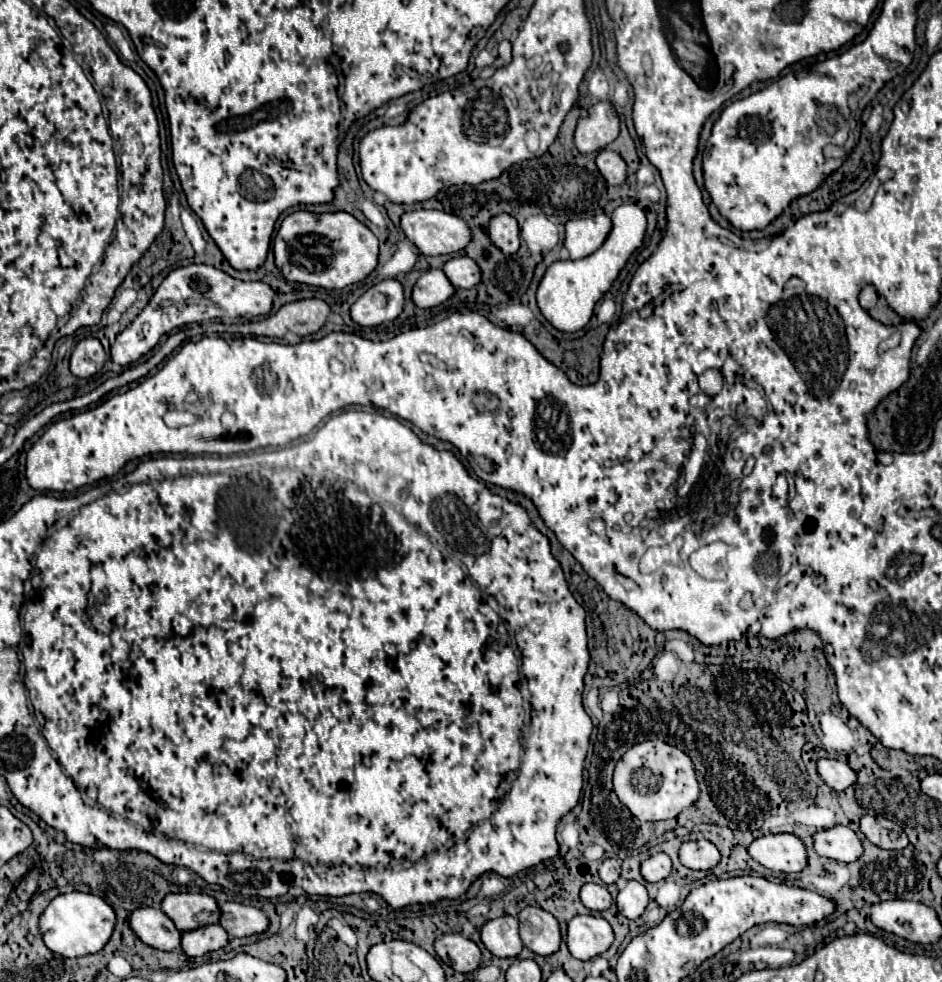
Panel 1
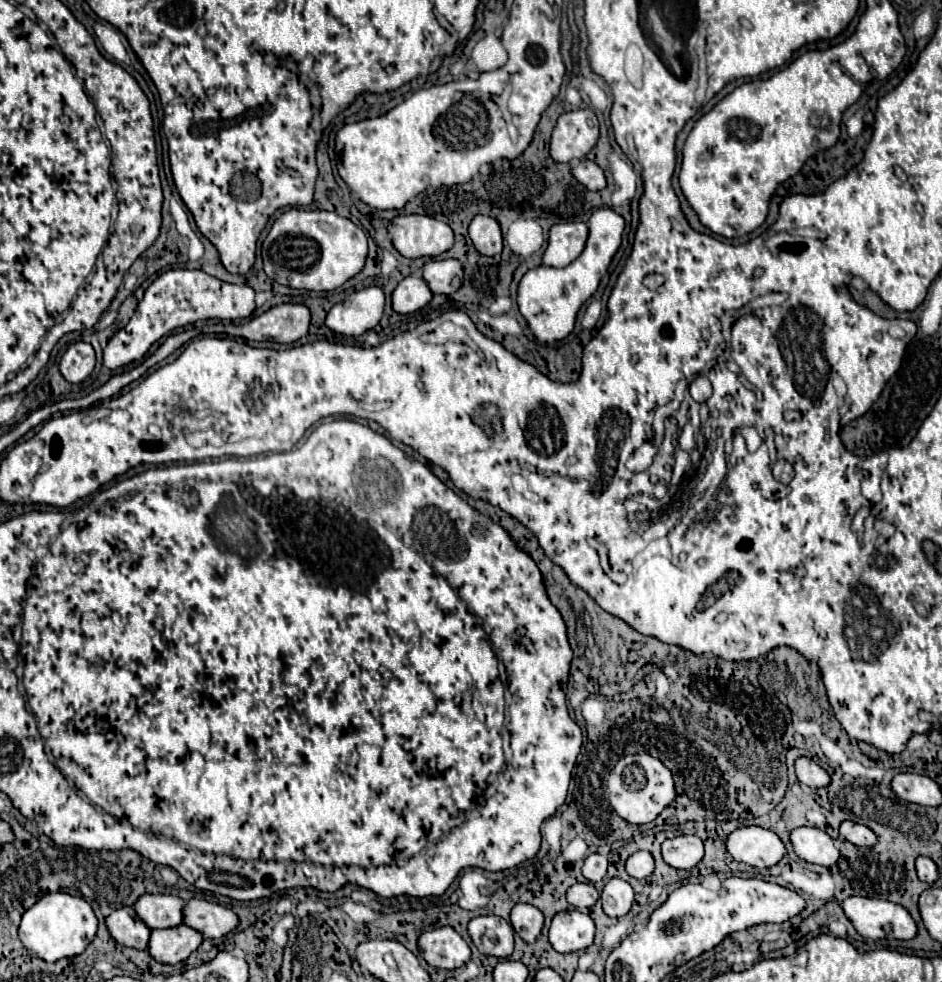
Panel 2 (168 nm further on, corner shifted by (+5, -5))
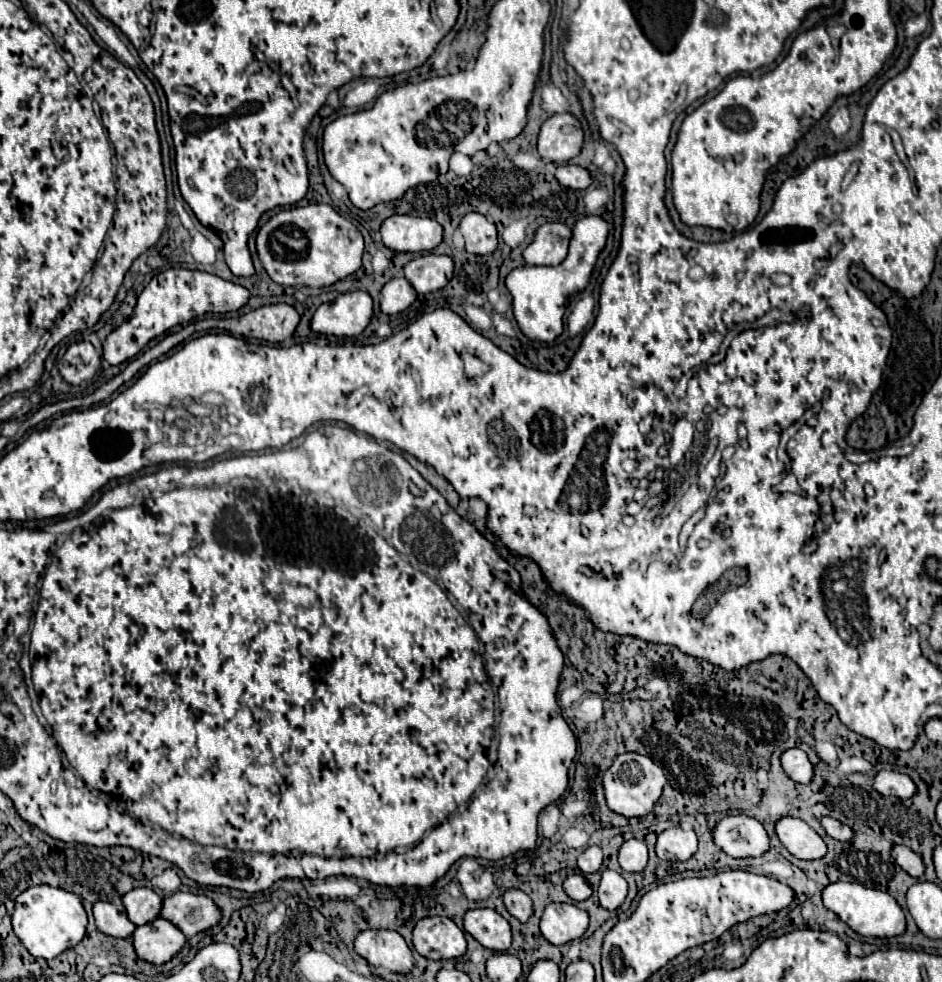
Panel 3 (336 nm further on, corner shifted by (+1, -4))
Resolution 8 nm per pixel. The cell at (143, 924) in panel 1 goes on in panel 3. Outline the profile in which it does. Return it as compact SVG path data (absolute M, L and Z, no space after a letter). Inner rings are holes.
M95 902L93 918L99 932L115 938L129 938L131 930L135 930L133 922L127 922L127 914L121 904L111 902Z

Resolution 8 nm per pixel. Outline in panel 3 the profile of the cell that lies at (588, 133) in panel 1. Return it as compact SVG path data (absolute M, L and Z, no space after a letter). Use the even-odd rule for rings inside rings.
M553 114L541 124L537 138L537 150L541 158L561 164L577 156L581 152L581 146L583 132L571 114Z

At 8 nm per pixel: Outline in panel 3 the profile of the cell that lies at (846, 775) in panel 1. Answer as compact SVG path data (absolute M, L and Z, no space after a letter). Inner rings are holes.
M801 748L785 750L781 754L781 768L791 780L799 784L809 784L813 780L813 764L807 760L807 754Z

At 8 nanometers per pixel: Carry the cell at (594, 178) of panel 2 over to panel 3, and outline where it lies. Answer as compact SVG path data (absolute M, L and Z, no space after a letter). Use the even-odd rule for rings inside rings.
M569 164L557 166L555 178L561 186L573 188L573 190L585 190L591 186L591 174L581 166L569 166Z

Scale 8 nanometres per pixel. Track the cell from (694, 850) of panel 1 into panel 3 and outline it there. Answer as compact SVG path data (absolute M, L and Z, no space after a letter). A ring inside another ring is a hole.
M669 828L657 836L655 852L661 860L679 862L689 860L697 852L697 836L693 828Z

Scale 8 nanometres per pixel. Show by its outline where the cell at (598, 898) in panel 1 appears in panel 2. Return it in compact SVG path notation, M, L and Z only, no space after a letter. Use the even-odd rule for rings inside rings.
M575 883L567 891L567 901L577 909L591 909L599 899L597 889L591 883Z

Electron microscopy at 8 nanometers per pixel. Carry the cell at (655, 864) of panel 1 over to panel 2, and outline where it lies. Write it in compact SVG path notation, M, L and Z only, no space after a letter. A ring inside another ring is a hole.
M637 851L627 859L627 873L635 879L647 879L655 871L655 859L649 851Z

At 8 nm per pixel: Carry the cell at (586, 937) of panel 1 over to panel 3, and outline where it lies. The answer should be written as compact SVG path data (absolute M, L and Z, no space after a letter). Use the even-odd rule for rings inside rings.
M551 902L543 910L539 928L541 928L541 934L551 944L561 946L575 938L581 938L583 932L587 930L587 924L589 924L589 916L585 910L573 904Z

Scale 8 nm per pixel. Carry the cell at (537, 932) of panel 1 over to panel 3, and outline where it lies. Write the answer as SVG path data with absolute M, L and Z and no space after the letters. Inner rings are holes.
M517 888L505 890L505 894L503 894L503 904L505 904L507 912L509 912L511 916L515 916L517 920L521 920L521 922L527 922L529 916L533 914L531 898L529 898L525 892L517 890Z

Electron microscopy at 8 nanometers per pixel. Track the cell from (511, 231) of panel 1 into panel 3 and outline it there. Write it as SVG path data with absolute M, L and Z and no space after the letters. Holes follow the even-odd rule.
M477 212L463 216L459 232L465 238L465 250L471 254L491 254L497 248L495 224Z

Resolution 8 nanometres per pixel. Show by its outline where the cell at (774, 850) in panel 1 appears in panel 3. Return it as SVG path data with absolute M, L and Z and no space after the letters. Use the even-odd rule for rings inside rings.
M745 814L721 818L713 828L713 842L731 858L761 856L769 848L763 824Z

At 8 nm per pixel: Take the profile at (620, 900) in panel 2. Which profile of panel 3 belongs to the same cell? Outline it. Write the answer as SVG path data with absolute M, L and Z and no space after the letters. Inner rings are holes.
M603 870L597 894L599 894L601 906L607 908L609 912L613 912L623 904L625 896L627 896L627 882L619 872Z

